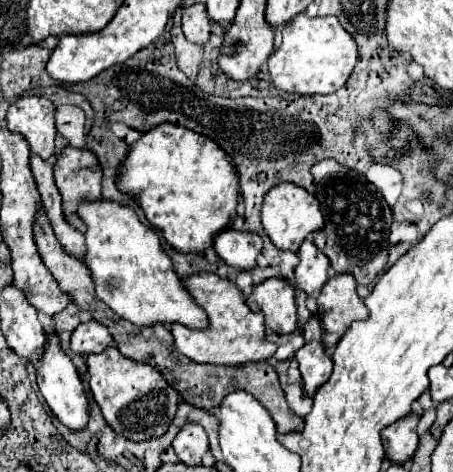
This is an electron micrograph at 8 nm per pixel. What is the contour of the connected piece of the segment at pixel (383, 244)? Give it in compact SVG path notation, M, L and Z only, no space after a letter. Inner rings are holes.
M332 158L320 160L318 164L312 166L312 176L314 176L314 186L316 186L316 198L320 202L322 214L324 214L324 226L312 234L312 242L328 256L330 266L334 268L334 272L348 272L356 278L358 284L368 286L378 274L380 270L386 266L388 260L388 234L390 234L390 224L392 224L392 210L386 204L386 200L382 198L382 194L374 188L374 184L370 184L364 176L360 176L358 172L340 166L338 162L334 162ZM378 204L384 204L384 210L376 210Z

